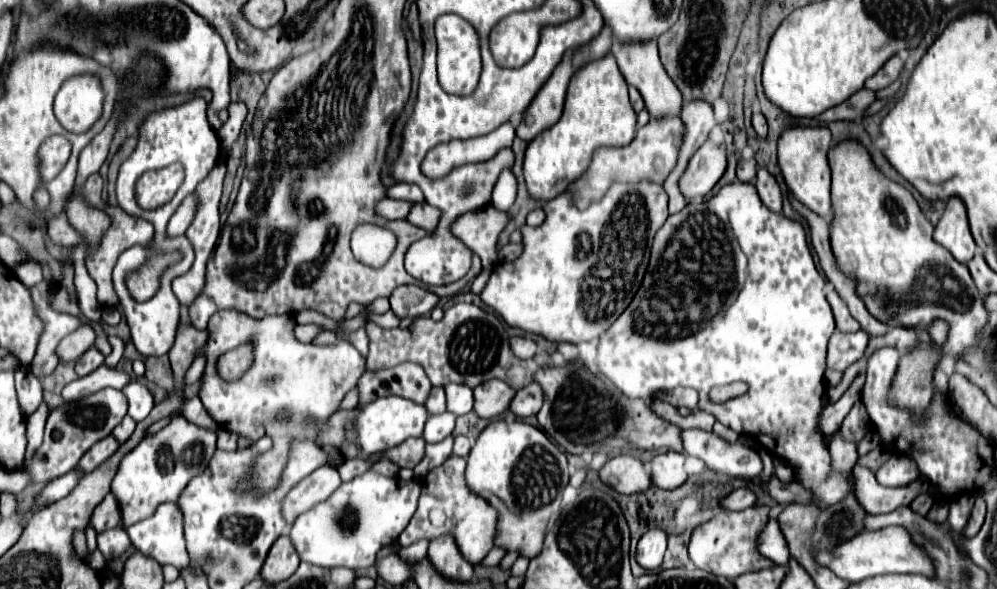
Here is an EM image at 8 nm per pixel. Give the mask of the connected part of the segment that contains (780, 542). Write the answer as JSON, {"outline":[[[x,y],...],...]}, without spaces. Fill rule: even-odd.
{"outline":[[[770,520],[768,526],[762,530],[758,538],[758,550],[774,564],[788,564],[790,552],[788,552],[786,538],[782,536],[782,530],[778,526],[778,520]]]}

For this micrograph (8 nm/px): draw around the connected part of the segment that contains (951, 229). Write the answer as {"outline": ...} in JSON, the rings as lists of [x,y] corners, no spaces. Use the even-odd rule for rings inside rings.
{"outline":[[[958,198],[948,200],[946,210],[934,230],[934,240],[940,242],[946,250],[950,250],[950,254],[958,262],[966,264],[968,260],[972,260],[970,256],[974,256],[976,252],[976,242],[970,234],[966,206],[962,204],[962,200]]]}

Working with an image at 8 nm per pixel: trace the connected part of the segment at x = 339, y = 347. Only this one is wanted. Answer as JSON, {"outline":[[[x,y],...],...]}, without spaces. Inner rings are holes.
{"outline":[[[238,310],[216,312],[208,322],[208,340],[198,350],[198,356],[206,358],[206,368],[200,384],[200,400],[210,416],[218,422],[220,428],[236,432],[238,436],[248,436],[252,440],[262,438],[264,434],[274,438],[274,454],[264,454],[256,460],[254,484],[260,492],[272,490],[278,484],[278,476],[284,470],[292,438],[314,440],[314,432],[302,426],[304,416],[314,414],[318,418],[328,418],[338,410],[340,400],[356,388],[358,378],[366,370],[364,356],[346,340],[338,340],[334,346],[314,346],[302,344],[294,336],[296,320],[294,316],[266,316],[254,320]],[[254,340],[254,364],[252,368],[236,382],[226,382],[216,374],[216,360],[222,352],[236,348]],[[278,412],[288,412],[284,422],[278,420]]]}

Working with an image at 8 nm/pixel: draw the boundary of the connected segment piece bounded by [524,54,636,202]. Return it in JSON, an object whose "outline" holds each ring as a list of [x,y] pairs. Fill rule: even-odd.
{"outline":[[[606,54],[602,60],[594,60],[594,64],[586,64],[586,68],[580,68],[572,78],[570,78],[570,88],[566,90],[566,102],[564,102],[564,112],[560,120],[548,128],[546,132],[540,132],[526,150],[524,158],[524,178],[528,192],[542,202],[548,202],[556,198],[560,192],[566,190],[570,182],[574,182],[578,176],[584,174],[584,170],[590,164],[592,152],[600,146],[626,146],[632,142],[636,134],[636,114],[630,106],[628,100],[628,84],[622,76],[622,72],[616,66],[616,60],[612,54]]]}

